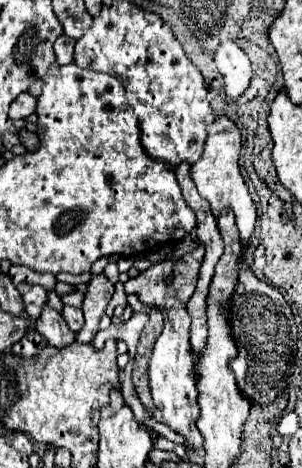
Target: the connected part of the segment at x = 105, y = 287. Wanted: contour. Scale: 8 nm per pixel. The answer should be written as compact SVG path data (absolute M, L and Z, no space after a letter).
M102 274L92 276L90 288L88 288L84 304L82 304L86 324L76 334L78 342L92 342L96 332L100 332L112 324L110 316L106 314L106 306L112 300L112 294L114 294L114 284L106 276L102 276Z

